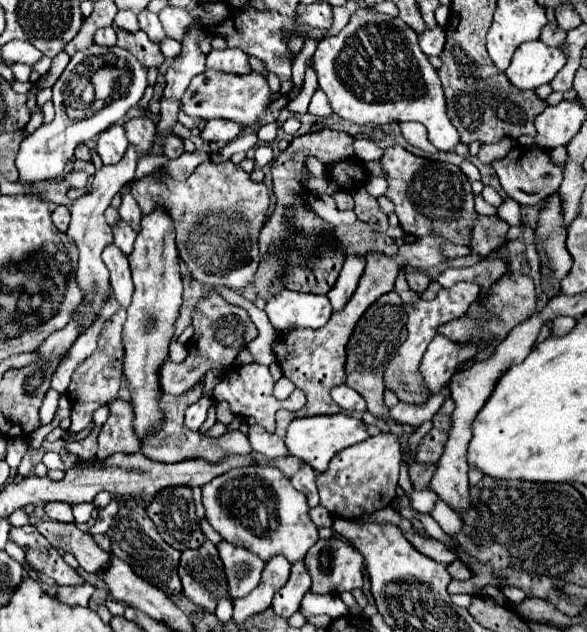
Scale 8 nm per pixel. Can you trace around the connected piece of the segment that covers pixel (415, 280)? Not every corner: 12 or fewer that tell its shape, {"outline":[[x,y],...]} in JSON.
{"outline":[[423,272],[409,274],[409,288],[423,294],[429,286],[429,278]]}

